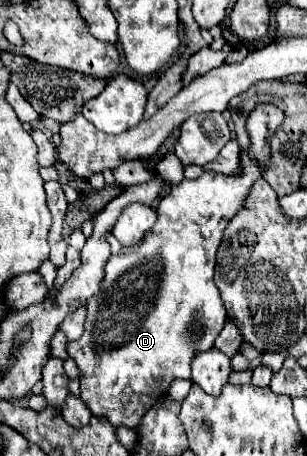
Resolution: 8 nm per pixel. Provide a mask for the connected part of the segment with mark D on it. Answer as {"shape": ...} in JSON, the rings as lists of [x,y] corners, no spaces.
{"shape":[[[274,104],[256,106],[246,120],[250,148],[240,152],[240,174],[224,176],[206,172],[196,180],[184,178],[174,184],[170,194],[160,200],[156,208],[158,220],[144,234],[142,242],[132,248],[124,248],[124,252],[108,260],[102,288],[86,306],[86,330],[76,342],[68,342],[68,354],[76,360],[82,374],[80,398],[92,414],[106,416],[116,426],[136,428],[136,424],[140,424],[140,416],[144,416],[144,412],[148,412],[148,408],[166,394],[174,378],[190,378],[190,362],[194,354],[212,348],[226,322],[226,308],[212,280],[216,252],[228,220],[238,212],[240,204],[244,204],[252,184],[262,178],[262,172],[270,162],[270,138],[280,128],[280,122],[284,122],[284,112],[280,108]]]}

